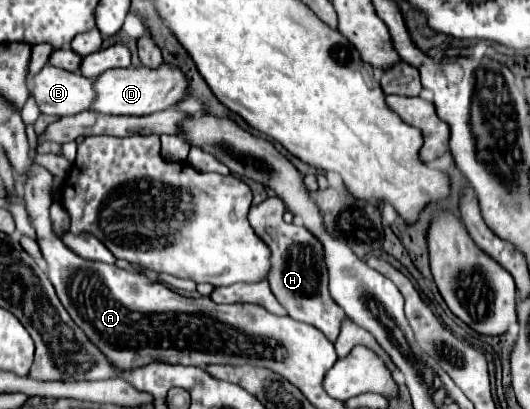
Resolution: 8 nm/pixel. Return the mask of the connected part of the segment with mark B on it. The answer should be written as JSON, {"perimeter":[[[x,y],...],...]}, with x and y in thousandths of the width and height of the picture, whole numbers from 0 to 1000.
{"perimeter":[[[87,159],[57,193],[57,227],[83,281],[121,286],[162,271],[177,247],[174,198],[151,178]]]}

